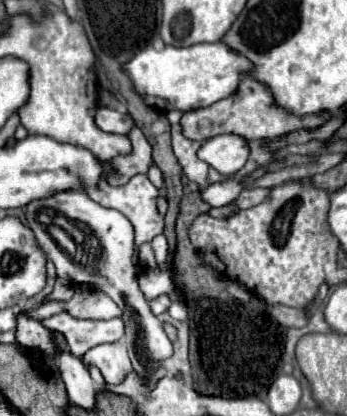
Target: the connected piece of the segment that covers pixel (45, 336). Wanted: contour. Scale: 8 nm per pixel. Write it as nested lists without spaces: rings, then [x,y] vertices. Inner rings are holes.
[[[23,313],[19,315],[19,323],[17,323],[17,341],[25,347],[39,347],[41,351],[47,353],[53,353],[55,349],[51,331],[45,329],[39,321],[25,317]]]

